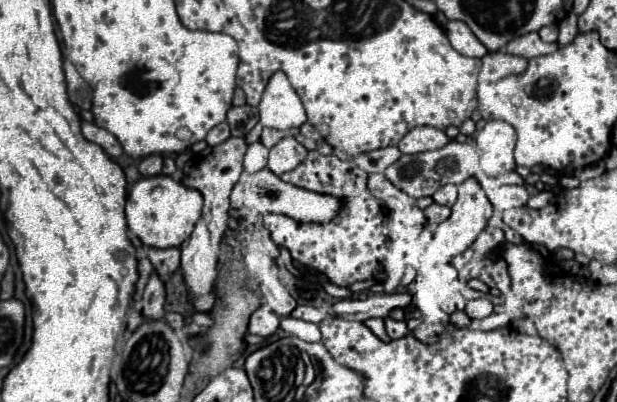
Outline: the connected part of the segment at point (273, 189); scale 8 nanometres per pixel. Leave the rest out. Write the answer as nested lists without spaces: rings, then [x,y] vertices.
[[[261,169],[253,175],[243,173],[241,175],[241,183],[245,187],[245,205],[257,209],[259,213],[285,213],[301,223],[329,223],[337,217],[339,211],[339,199],[331,197],[331,195],[319,195],[319,193],[311,193],[305,189],[299,189],[295,185],[283,183],[275,173],[271,173],[269,169]]]

